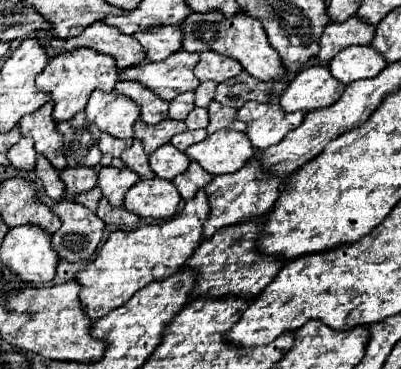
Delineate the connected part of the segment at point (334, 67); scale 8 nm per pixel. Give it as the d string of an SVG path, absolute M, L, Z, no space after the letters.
M349 46L331 60L331 74L343 84L351 84L377 76L385 66L385 58L371 46Z

